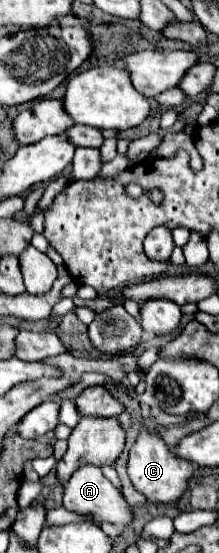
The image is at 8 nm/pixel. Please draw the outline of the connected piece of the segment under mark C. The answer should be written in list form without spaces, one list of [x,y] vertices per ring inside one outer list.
[[[141,421],[139,439],[137,439],[135,447],[131,447],[131,451],[129,451],[127,469],[129,469],[129,477],[135,485],[135,489],[139,493],[143,493],[149,503],[165,503],[165,505],[181,501],[181,497],[189,489],[189,479],[195,473],[193,463],[189,463],[185,459],[177,459],[177,455],[173,455],[173,449],[169,449],[163,443],[163,439],[159,439],[159,435],[151,435],[151,427],[147,427],[143,421]]]

